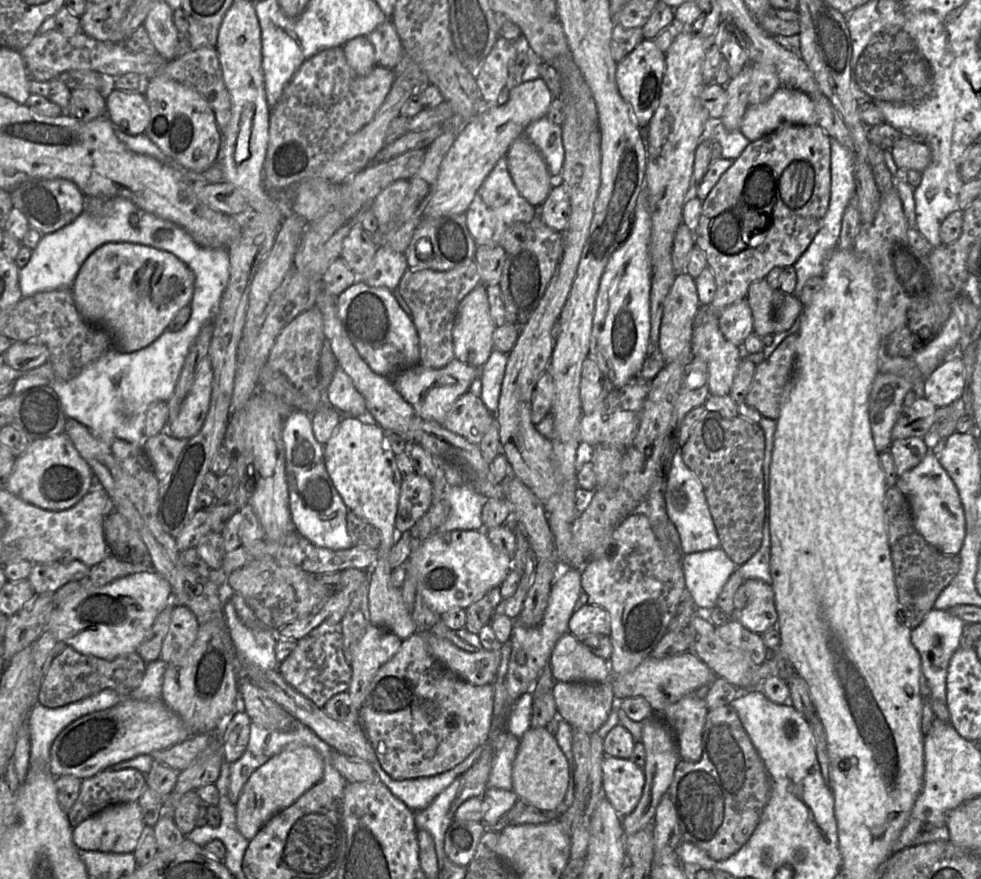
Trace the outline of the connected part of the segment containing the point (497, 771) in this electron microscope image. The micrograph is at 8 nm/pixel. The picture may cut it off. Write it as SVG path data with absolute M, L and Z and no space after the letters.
M512 734L494 756L492 767L487 780L487 787L513 790L512 769L519 748L520 739Z

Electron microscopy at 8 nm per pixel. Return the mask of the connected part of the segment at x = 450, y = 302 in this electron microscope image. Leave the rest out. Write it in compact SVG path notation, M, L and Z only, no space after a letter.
M474 259L447 272L427 269L405 272L397 289L412 313L412 321L419 338L421 365L440 369L454 359L453 328L458 306L481 283Z

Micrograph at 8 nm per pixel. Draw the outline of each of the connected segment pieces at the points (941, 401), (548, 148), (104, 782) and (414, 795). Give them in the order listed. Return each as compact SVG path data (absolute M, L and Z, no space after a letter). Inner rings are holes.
M953 355L926 377L924 384L925 399L937 408L949 406L961 398L964 382L965 369L962 357Z
M545 116L531 122L524 134L543 156L553 179L561 175L564 162L561 126L552 123Z
M132 768L119 771L105 769L82 780L80 793L68 812L73 827L108 806L138 802L146 786L146 775Z
M477 747L461 763L452 769L428 777L395 780L381 767L379 761L372 764L381 781L389 791L414 813L428 807L432 801L459 776L467 772L481 757L483 747Z

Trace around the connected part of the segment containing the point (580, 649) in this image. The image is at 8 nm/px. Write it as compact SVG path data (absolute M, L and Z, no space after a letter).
M570 632L557 641L550 666L555 682L604 682L611 678L608 661L593 654Z

